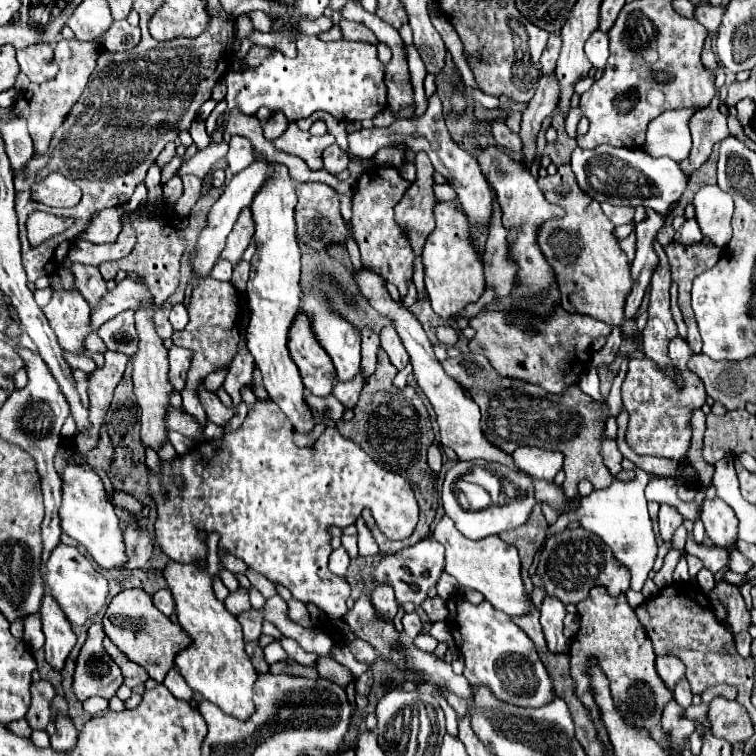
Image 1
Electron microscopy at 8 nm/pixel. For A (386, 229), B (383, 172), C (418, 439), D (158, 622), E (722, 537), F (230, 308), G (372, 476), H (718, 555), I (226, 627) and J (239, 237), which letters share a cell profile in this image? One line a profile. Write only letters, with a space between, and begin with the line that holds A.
A B
C
D
E
F
G
H
I
J

